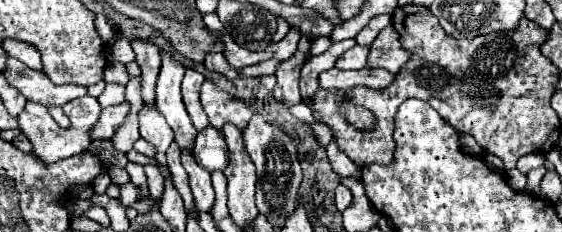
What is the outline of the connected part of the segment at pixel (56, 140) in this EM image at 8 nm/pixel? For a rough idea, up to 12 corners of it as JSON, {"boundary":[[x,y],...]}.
{"boundary":[[96,98],[84,106],[92,118],[60,128],[48,108],[26,102],[20,130],[44,162],[86,152],[100,118]]}

